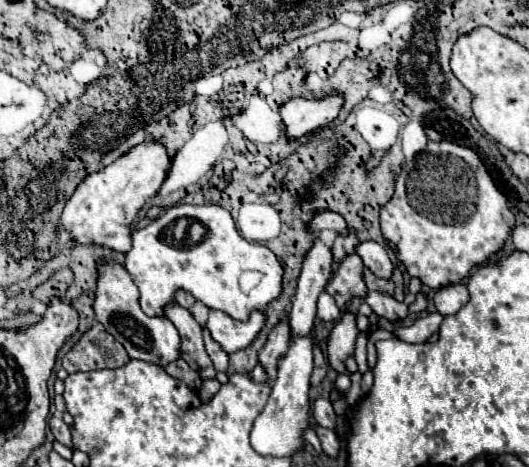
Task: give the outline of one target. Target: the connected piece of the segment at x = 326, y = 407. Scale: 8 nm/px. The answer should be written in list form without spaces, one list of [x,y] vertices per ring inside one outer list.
[[[324,397],[314,399],[312,417],[320,427],[326,427],[326,429],[334,429],[336,427],[336,413],[332,409],[332,403],[328,399],[324,399]]]

